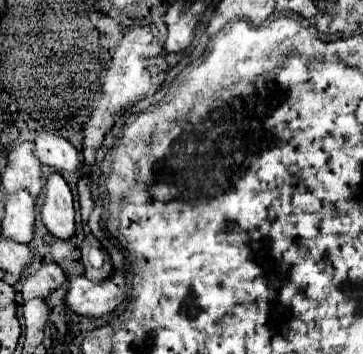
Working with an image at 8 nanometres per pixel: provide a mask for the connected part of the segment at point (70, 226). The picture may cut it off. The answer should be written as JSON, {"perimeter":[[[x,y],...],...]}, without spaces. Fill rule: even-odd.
{"perimeter":[[[60,173],[46,177],[42,223],[58,239],[70,239],[74,235],[74,207],[72,193]]]}

